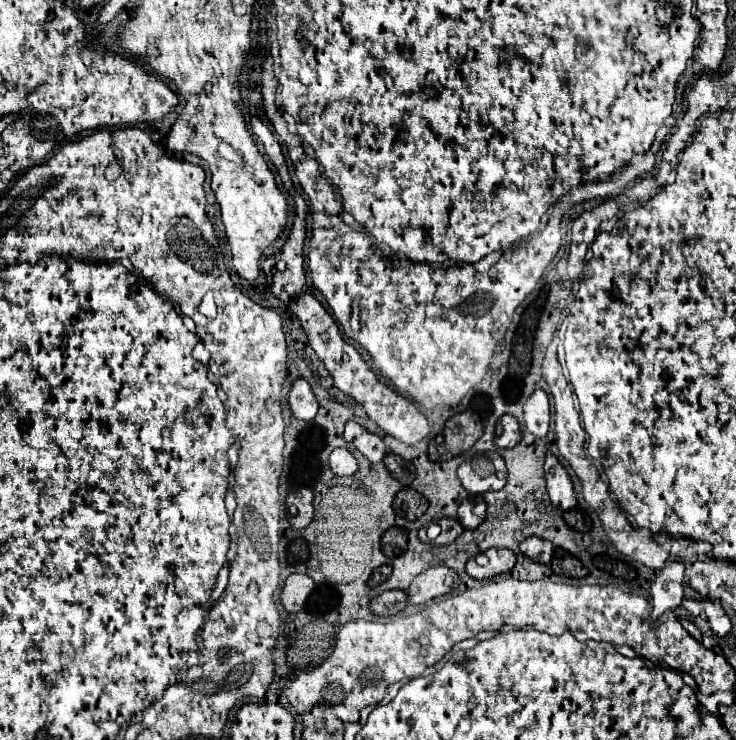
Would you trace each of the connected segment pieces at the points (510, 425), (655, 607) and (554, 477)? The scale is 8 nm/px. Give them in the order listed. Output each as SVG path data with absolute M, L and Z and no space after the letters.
M504 415L498 419L496 423L496 431L494 431L494 445L500 449L506 447L514 447L520 441L522 433L518 427L518 421L512 415Z
M677 560L669 561L658 571L656 581L650 587L652 612L649 620L656 621L664 611L681 606L684 599L685 565Z
M552 451L546 453L544 461L544 473L546 473L546 487L548 495L554 507L560 511L570 511L576 507L576 493L572 489L572 481L566 473L566 469L560 465L560 461L552 455Z

